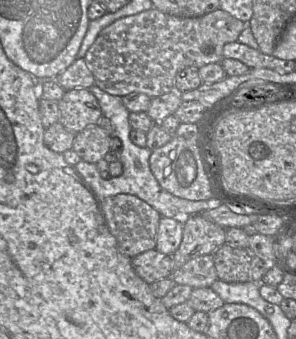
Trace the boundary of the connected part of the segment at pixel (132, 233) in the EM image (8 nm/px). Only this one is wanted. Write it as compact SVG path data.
M121 193L102 200L102 210L110 233L115 237L119 251L131 259L138 254L156 247L156 236L161 215L148 203L139 197Z

